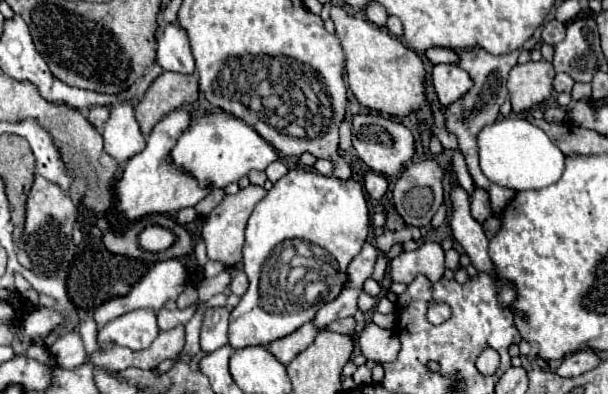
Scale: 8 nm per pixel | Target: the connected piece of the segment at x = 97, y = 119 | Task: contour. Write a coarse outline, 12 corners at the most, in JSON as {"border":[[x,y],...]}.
{"border":[[94,106],[86,116],[96,126],[104,128],[110,108]]}

